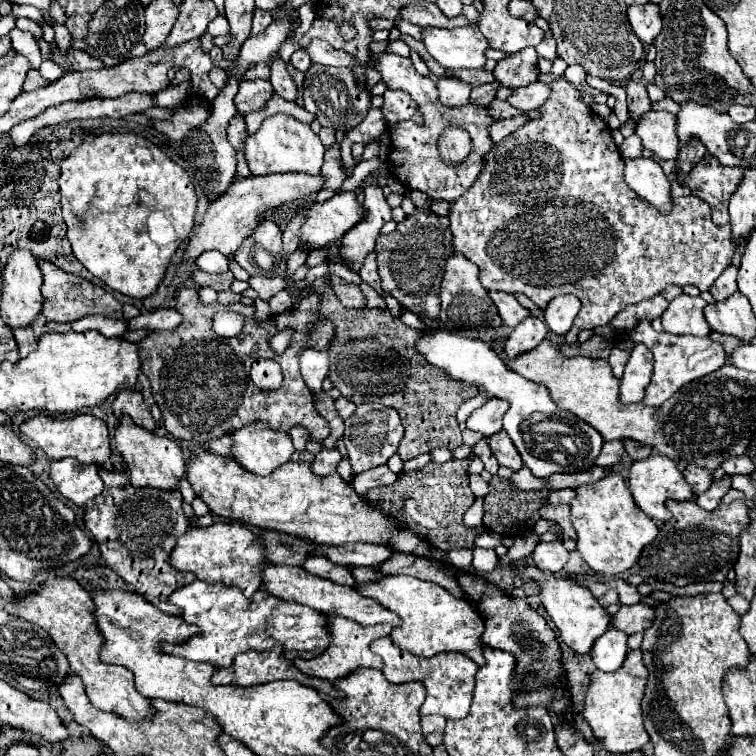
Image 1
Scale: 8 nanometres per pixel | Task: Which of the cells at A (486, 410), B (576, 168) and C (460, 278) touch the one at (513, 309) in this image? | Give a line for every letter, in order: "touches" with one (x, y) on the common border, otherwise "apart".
A: apart
B: touches (502, 291)
C: touches (495, 306)

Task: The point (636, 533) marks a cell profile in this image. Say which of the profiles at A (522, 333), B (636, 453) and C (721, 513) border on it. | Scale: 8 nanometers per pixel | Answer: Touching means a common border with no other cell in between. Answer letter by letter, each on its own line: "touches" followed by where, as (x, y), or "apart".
A: apart
B: apart
C: touches (648, 544)

